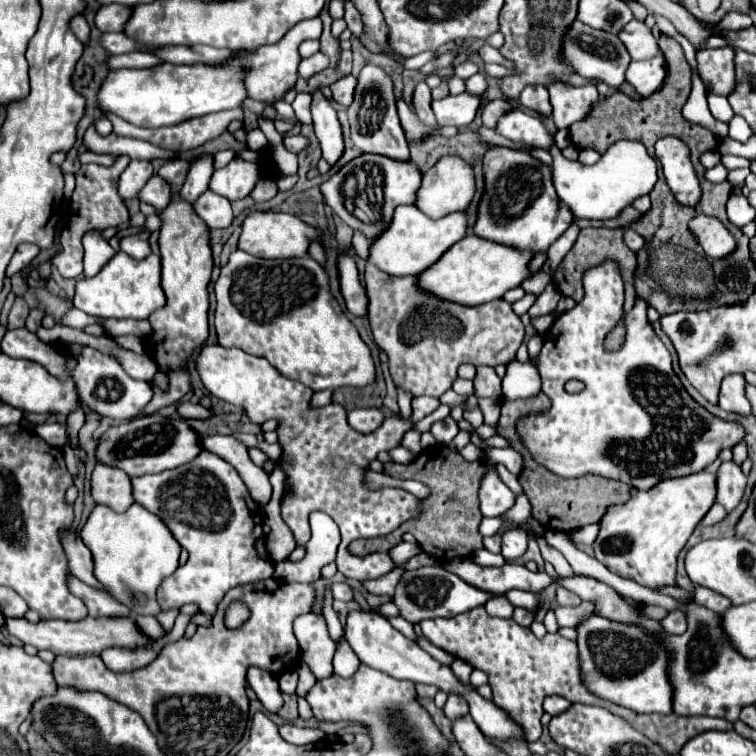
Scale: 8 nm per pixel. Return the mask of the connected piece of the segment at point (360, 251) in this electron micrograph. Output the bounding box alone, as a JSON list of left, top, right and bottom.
[352,230,368,260]

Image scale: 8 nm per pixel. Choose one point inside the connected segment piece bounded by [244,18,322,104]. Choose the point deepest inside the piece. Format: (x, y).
(275, 71)

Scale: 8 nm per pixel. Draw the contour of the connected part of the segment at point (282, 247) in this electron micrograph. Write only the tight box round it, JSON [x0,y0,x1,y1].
[238,212,318,258]

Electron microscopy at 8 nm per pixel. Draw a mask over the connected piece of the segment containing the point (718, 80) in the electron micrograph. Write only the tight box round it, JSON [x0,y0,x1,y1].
[696,48,736,96]

